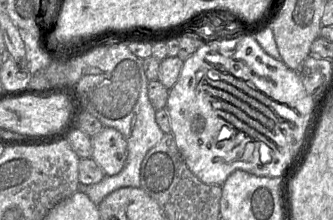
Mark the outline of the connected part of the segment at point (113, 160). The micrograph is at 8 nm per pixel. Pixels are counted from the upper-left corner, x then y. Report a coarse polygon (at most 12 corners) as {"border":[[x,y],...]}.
{"border":[[114,128],[91,138],[92,159],[106,176],[117,175],[128,156]]}

